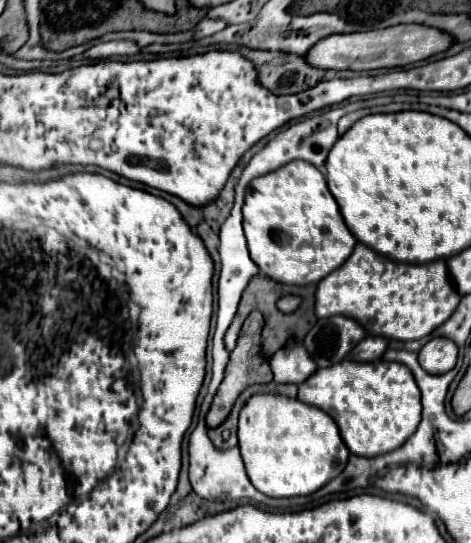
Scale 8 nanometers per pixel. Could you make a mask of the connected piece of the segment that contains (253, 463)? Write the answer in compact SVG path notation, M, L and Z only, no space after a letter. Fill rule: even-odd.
M274 393L252 395L238 417L238 447L252 485L268 497L310 495L346 467L346 449L338 425L314 405Z

